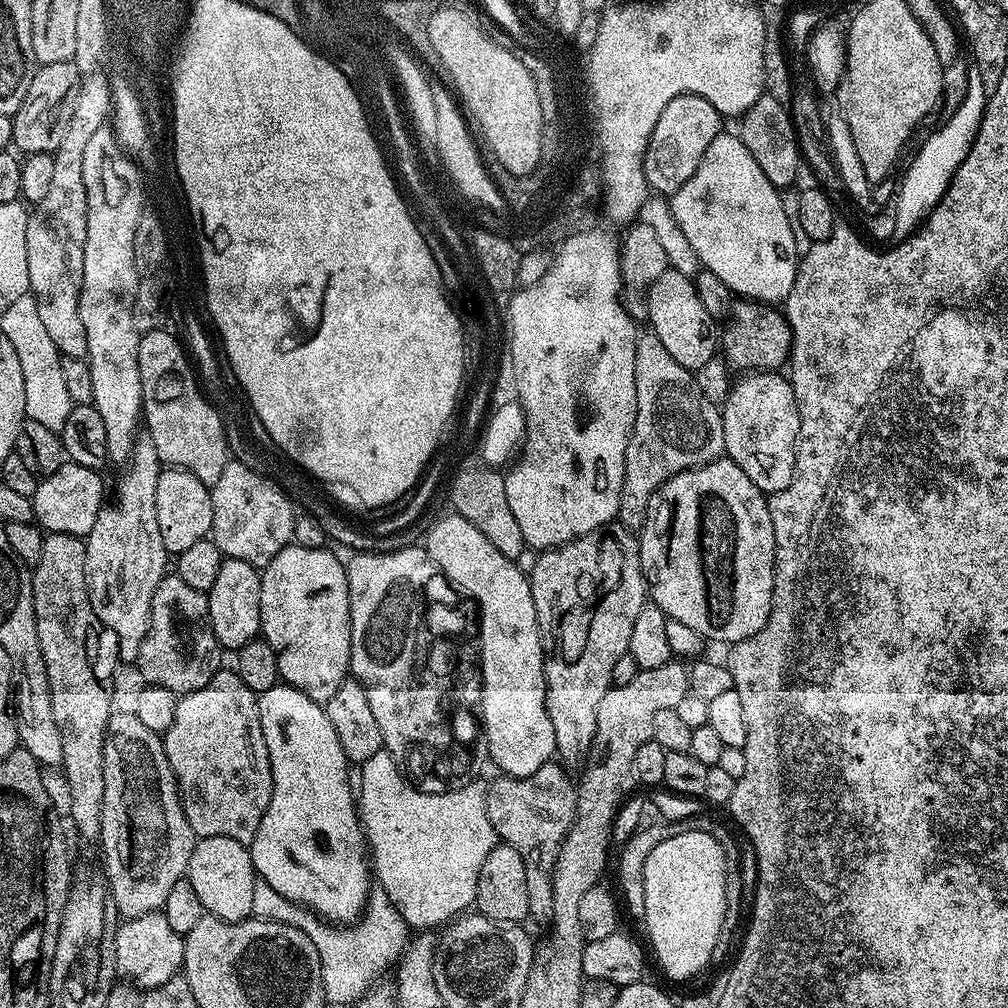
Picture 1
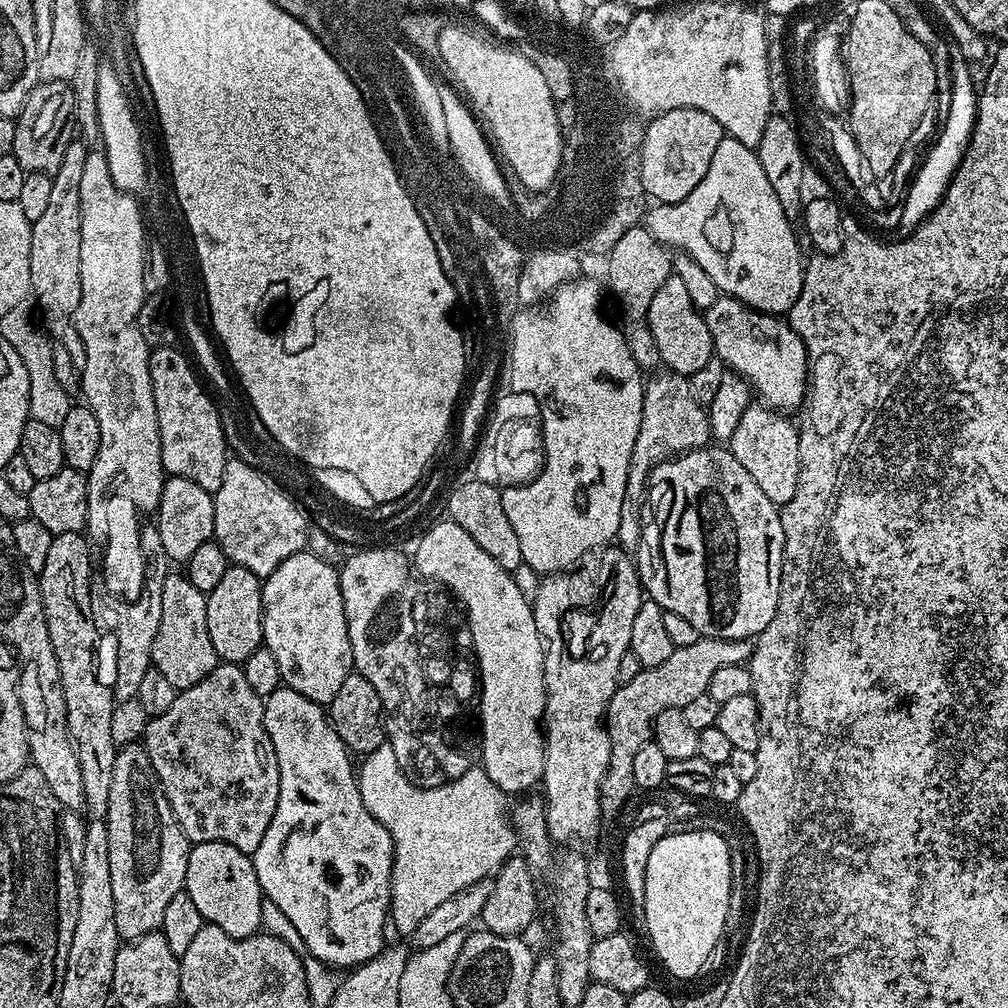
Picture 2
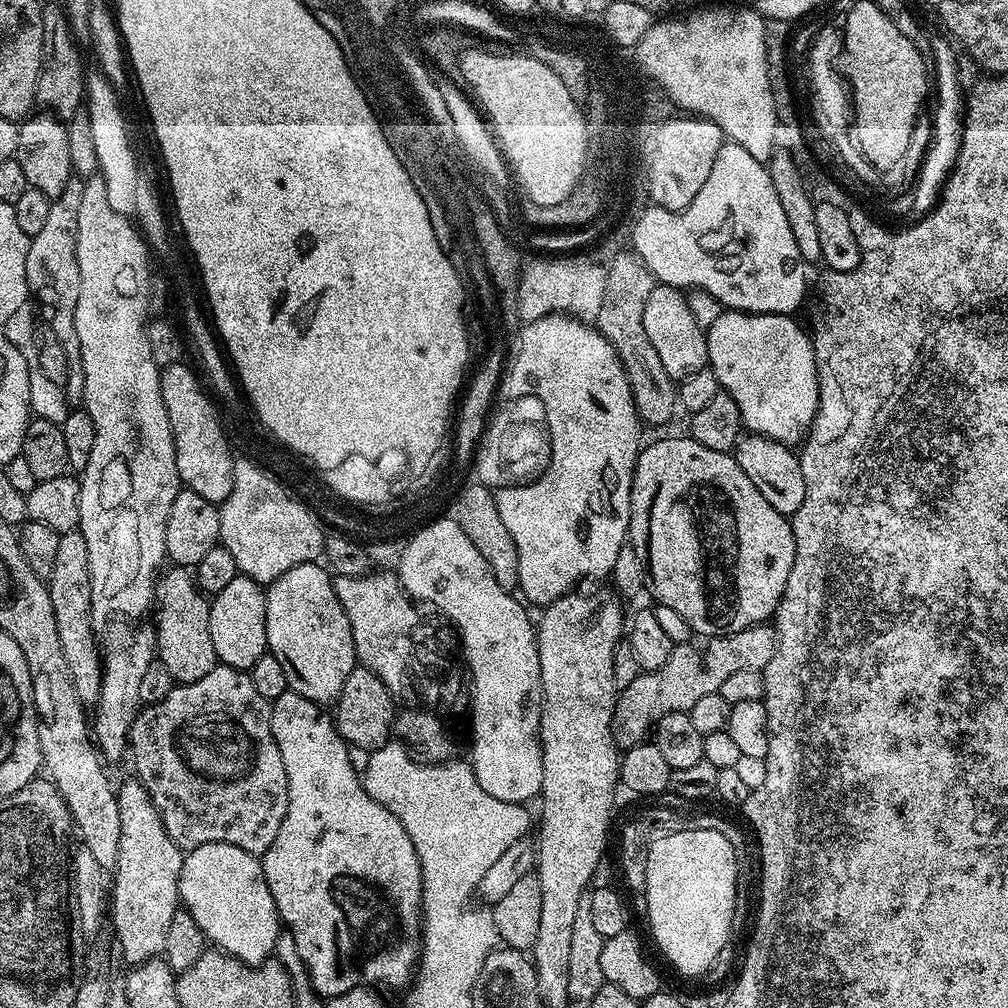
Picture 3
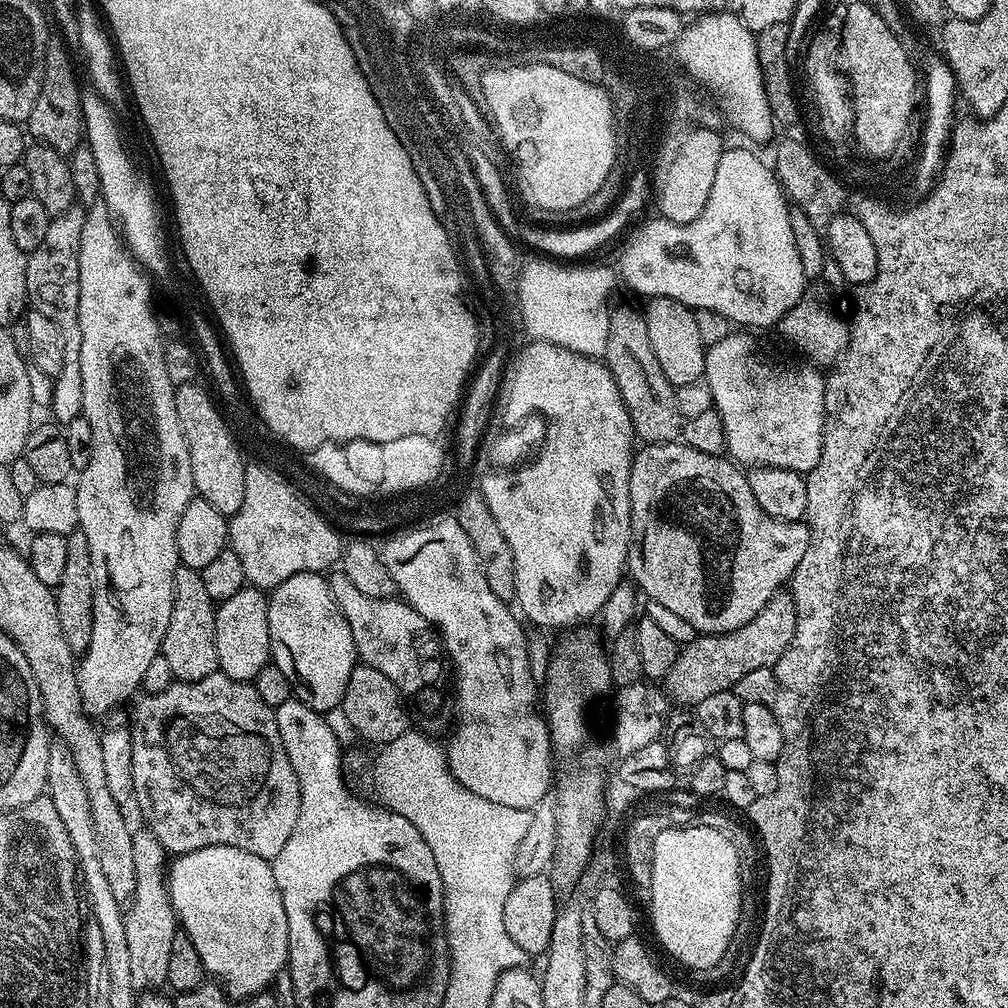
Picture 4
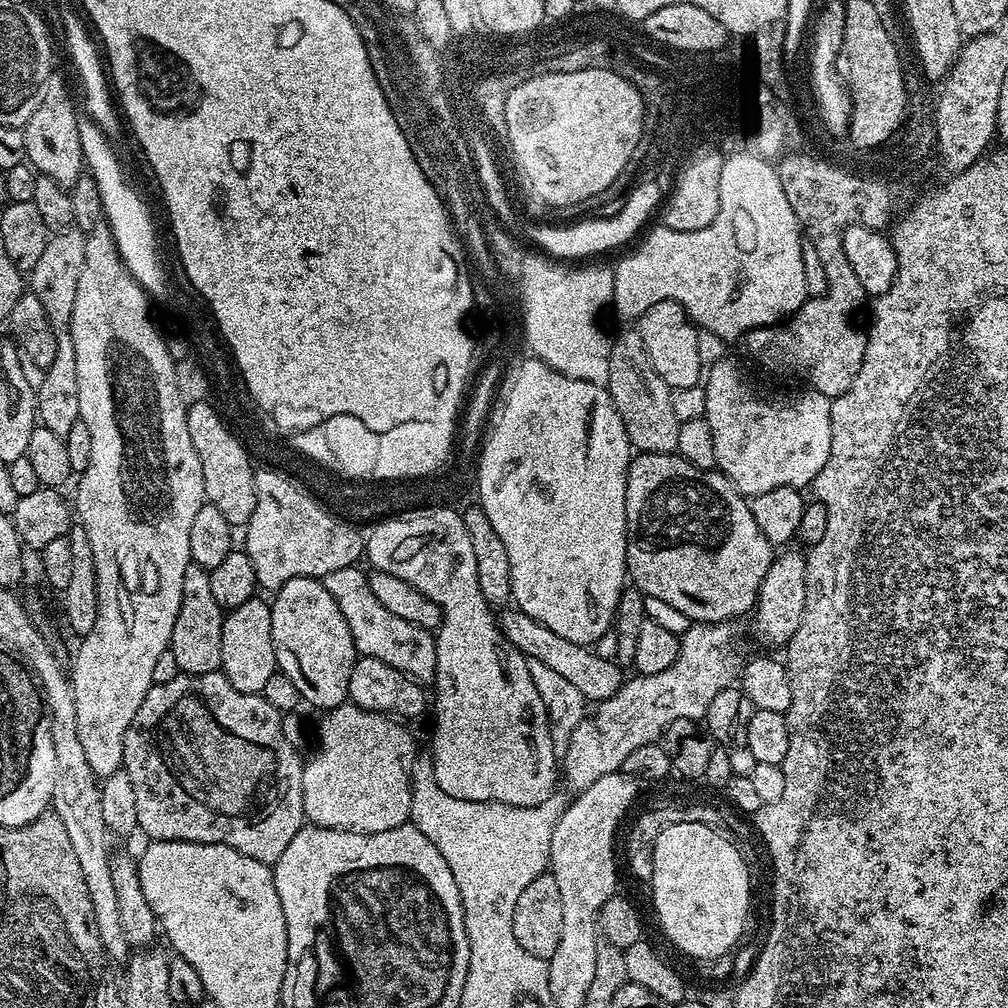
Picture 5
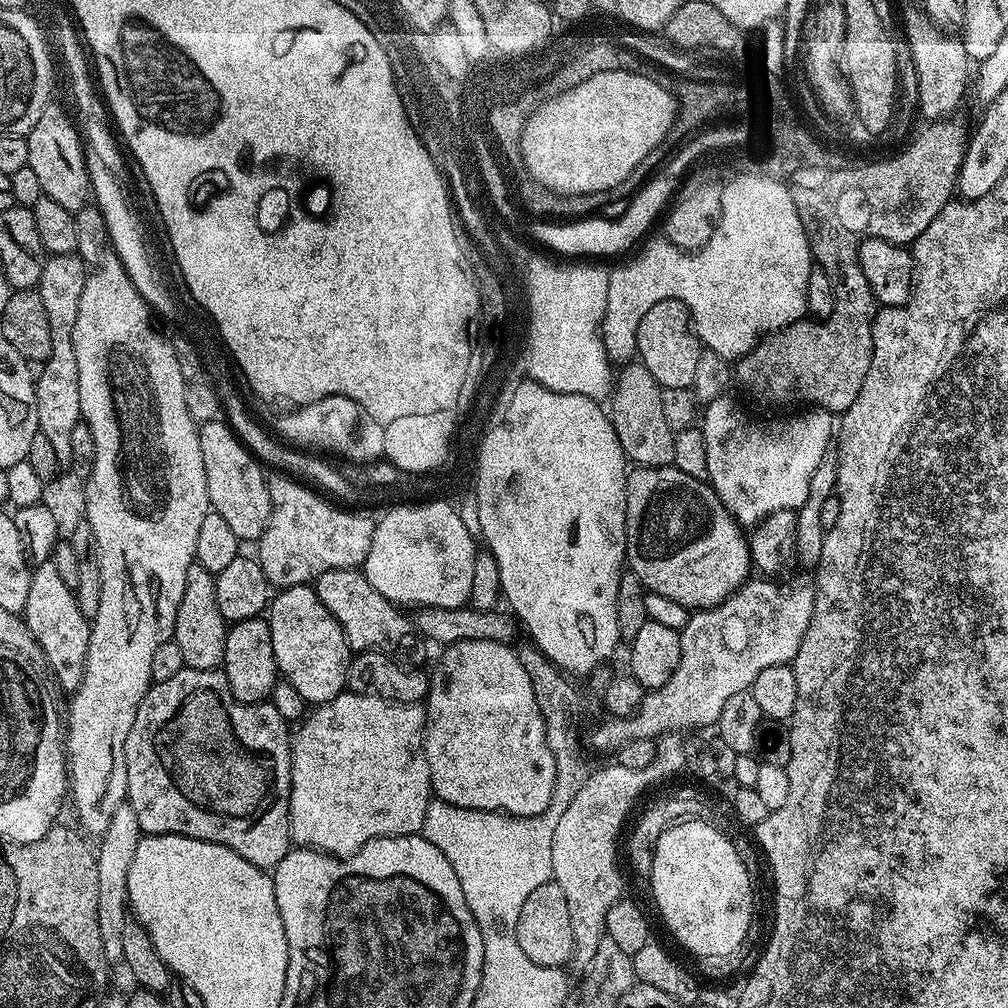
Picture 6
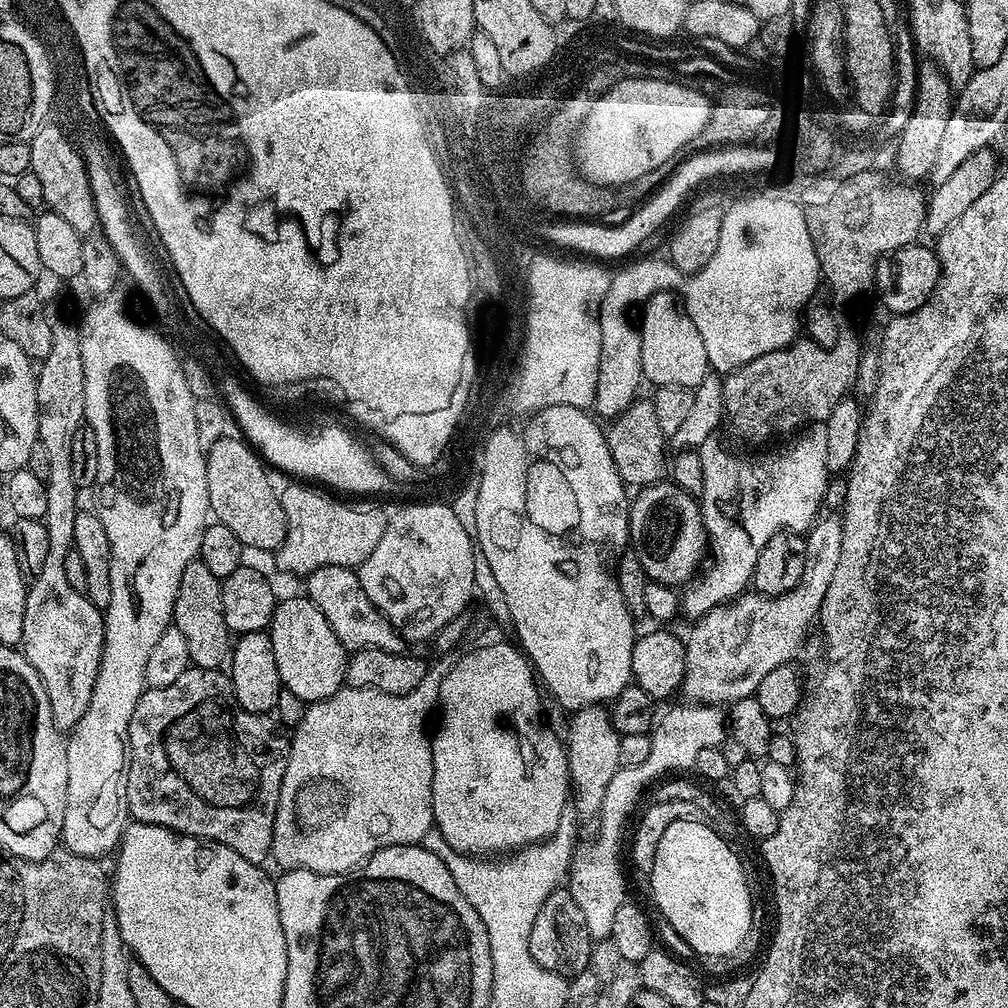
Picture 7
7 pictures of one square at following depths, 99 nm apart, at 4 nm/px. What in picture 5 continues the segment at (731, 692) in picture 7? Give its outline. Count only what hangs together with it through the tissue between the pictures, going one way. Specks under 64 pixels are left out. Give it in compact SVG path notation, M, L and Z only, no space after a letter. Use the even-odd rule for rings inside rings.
M693 623L680 639L678 658L670 669L659 674L633 675L625 679L624 684L610 698L597 703L596 712L585 715L578 726L572 728L568 736L567 750L562 753L560 770L562 780L573 791L579 794L588 789L599 778L619 771L626 758L639 747L657 743L671 722L678 720L700 720L709 710L710 703L722 689L731 687L739 677L744 664L741 658L736 636L729 623L698 624Z

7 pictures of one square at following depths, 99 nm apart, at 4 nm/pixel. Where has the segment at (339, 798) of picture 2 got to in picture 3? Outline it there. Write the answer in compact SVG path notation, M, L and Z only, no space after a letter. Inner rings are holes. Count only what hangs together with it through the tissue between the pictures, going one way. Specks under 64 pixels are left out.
M294 691L283 692L272 705L272 733L274 742L278 742L278 754L282 754L282 766L286 766L288 779L288 809L286 818L282 818L282 827L278 830L278 838L270 842L270 850L262 857L264 877L270 886L270 894L276 903L283 927L294 934L294 946L298 946L298 954L310 974L310 982L316 993L322 998L341 996L361 986L379 986L384 988L407 989L413 983L414 973L420 963L422 951L422 901L424 899L424 879L420 869L420 859L414 850L414 842L410 842L410 834L406 834L406 826L386 810L364 788L358 768L352 765L353 753L350 745L341 738L336 729L333 717L328 716L321 705L315 704L310 698L302 698L302 694Z

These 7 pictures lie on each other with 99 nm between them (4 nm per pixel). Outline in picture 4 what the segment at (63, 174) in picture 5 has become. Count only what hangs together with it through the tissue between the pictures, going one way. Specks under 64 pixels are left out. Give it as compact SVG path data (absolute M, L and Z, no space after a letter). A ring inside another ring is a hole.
M49 39L44 59L42 90L34 102L34 110L30 110L26 121L27 131L33 141L65 154L71 154L85 139L86 111L82 103L82 89L80 90L80 84L76 81L76 72L72 69L72 60L68 55L69 49L59 39Z

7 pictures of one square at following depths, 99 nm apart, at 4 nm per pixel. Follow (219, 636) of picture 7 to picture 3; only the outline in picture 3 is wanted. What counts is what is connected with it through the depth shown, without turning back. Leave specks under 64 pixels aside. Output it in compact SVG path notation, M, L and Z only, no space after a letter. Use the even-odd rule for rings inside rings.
M172 566L159 577L158 607L154 612L156 655L166 670L170 670L173 681L181 684L198 682L198 678L206 678L206 674L216 668L214 642L210 642L209 603L209 597L201 592L189 569Z

